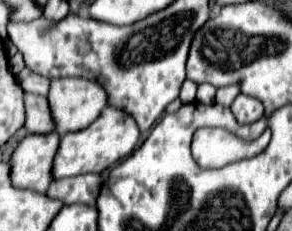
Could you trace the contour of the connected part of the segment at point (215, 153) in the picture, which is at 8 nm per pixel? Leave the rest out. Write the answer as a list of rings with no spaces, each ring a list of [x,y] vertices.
[[[201,128],[193,136],[193,157],[201,167],[223,167],[239,159],[259,155],[267,145],[271,130],[266,128],[255,141],[240,141],[232,133],[221,128]]]

